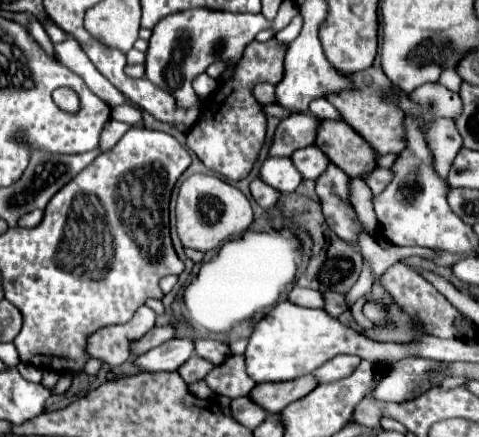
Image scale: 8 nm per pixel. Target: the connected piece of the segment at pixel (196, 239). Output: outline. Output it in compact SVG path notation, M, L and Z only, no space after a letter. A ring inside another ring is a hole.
M192 175L178 191L176 199L176 231L184 247L196 251L212 251L226 243L226 239L244 233L252 223L250 201L234 185L214 175Z

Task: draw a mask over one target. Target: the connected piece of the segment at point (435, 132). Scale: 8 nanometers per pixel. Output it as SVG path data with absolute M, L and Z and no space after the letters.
M436 119L436 123L428 123L426 139L428 139L428 145L432 147L436 171L440 173L442 179L446 179L452 159L456 157L456 151L460 151L462 147L462 135L458 133L452 121Z

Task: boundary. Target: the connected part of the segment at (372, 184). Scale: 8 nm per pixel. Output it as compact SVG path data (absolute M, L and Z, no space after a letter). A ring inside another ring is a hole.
M374 169L370 173L364 173L364 177L362 177L362 181L370 187L370 191L374 195L380 195L380 191L384 191L384 183L388 179L392 179L392 173L388 169Z

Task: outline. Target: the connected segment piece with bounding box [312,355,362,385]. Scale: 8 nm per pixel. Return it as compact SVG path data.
M336 355L328 363L324 363L322 367L318 367L316 371L312 371L312 375L316 377L318 385L332 383L332 381L340 381L340 379L352 375L360 361L362 359L356 357L356 355Z

